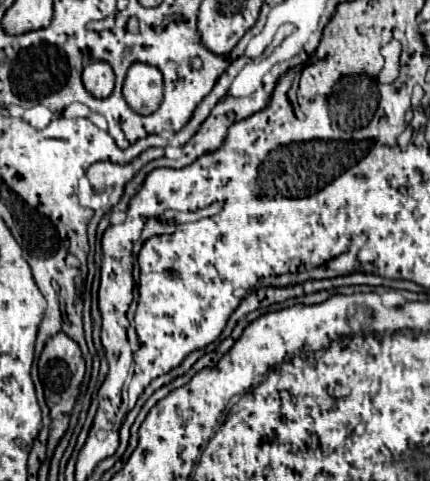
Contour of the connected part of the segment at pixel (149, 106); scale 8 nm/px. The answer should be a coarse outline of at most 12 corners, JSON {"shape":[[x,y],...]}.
{"shape":[[132,64],[124,98],[138,114],[152,114],[162,102],[162,74]]}

